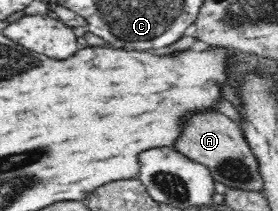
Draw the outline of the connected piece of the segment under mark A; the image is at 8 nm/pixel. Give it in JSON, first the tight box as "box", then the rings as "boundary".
{"box":[175,110,262,190],"boundary":[[[201,110],[191,112],[181,126],[179,140],[175,140],[175,150],[183,155],[205,165],[217,182],[222,182],[228,189],[262,190],[262,178],[258,171],[258,164],[243,141],[242,130],[237,122],[227,118],[217,110]]]}

